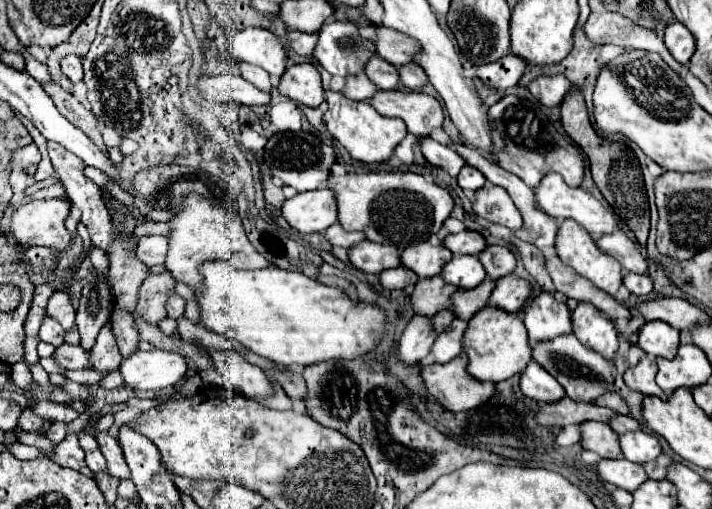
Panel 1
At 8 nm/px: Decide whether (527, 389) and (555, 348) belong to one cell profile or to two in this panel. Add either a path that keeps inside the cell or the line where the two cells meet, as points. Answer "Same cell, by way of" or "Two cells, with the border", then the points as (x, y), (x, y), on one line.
Two cells, with the border (531, 360), (539, 363), (550, 375), (553, 375), (558, 380), (558, 383), (564, 388), (565, 396)

